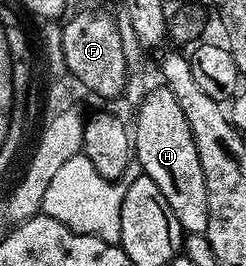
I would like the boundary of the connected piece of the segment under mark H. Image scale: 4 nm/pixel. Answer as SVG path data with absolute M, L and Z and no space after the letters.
M162 84L156 86L156 90L144 96L133 126L133 154L137 164L139 160L138 169L161 188L165 200L169 200L169 208L173 208L173 216L177 216L187 234L206 234L209 212L205 176L201 172L201 160L197 160L193 132L189 132L189 120L185 120L177 96Z

